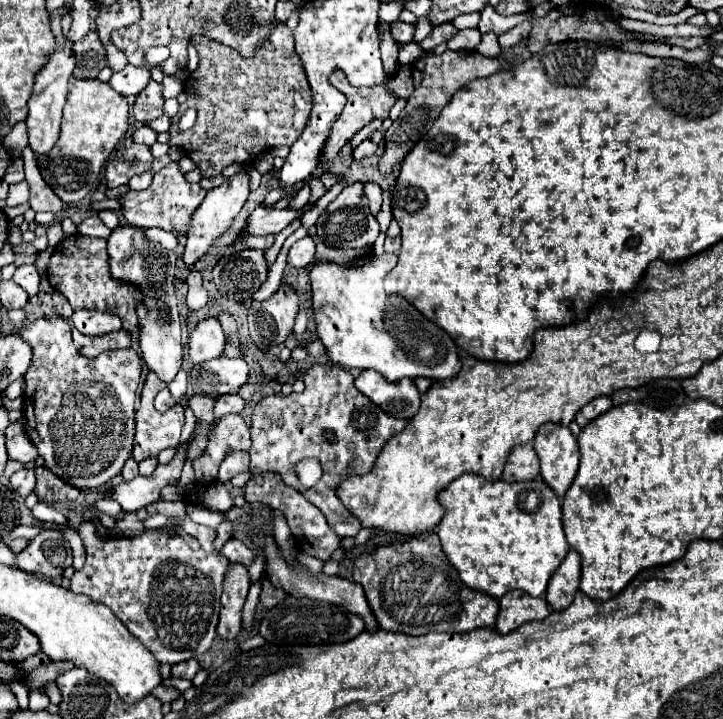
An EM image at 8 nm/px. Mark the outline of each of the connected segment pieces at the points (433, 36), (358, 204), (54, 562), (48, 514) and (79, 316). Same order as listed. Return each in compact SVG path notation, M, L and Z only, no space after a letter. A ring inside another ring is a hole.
M441 23L441 25L435 25L433 31L419 45L423 49L435 49L439 43L447 43L455 33L457 33L457 29L451 23Z
M355 181L355 183L347 185L337 195L337 199L333 203L329 203L329 207L317 219L317 223L315 223L317 235L323 239L323 243L327 247L363 247L363 245L375 243L375 239L379 235L379 223L365 209L369 205L369 199L363 193L363 189L365 189L365 185L361 181Z
M41 529L41 533L17 555L19 569L43 577L59 577L71 563L71 545L57 529Z
M37 503L37 505L33 507L33 515L35 515L39 521L59 523L59 527L63 527L63 529L69 527L67 517L65 517L59 509L55 509L55 507L51 507L51 505L45 505L45 503Z
M75 311L71 321L83 335L105 335L121 329L121 319L117 315L101 311Z

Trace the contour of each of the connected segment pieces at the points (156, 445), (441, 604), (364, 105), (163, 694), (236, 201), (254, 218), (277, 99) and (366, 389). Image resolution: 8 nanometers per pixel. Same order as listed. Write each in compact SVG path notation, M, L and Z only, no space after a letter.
M149 372L147 375L147 381L145 381L145 387L143 387L143 393L141 393L141 405L135 413L135 439L133 445L132 456L137 463L143 459L157 457L158 454L170 447L177 447L180 443L180 435L185 425L185 417L183 417L183 407L181 405L173 405L169 411L165 413L159 413L155 411L153 407L153 399L155 395L165 387L165 383L155 375L153 372Z
M435 533L417 535L403 545L377 547L357 555L353 579L363 585L371 611L385 631L405 635L425 635L431 631L465 633L477 627L495 627L497 623L497 599L463 587L455 567L441 551Z
M335 71L335 75L331 77L331 83L333 83L339 91L343 91L343 93L347 95L347 105L345 105L343 113L339 115L339 119L335 121L335 125L333 125L333 129L331 129L331 133L329 133L329 137L327 137L323 149L321 149L319 165L313 169L311 177L321 177L323 173L327 173L327 171L329 171L329 165L337 159L339 151L351 141L351 137L353 137L357 131L361 131L365 125L369 125L369 123L375 121L375 119L387 119L387 117L389 117L389 109L391 109L391 107L395 105L395 101L397 101L397 97L391 95L391 91L387 89L387 81L389 81L389 79L391 79L391 77L385 77L385 81L379 83L379 85L375 85L375 87L353 87L351 83L347 83L347 79L345 79L345 75L343 75L341 71Z
M164 685L155 687L151 694L157 697L162 703L170 703L182 695L179 691L175 689L167 689Z
M239 171L237 175L223 181L219 187L213 187L207 191L207 197L199 205L199 211L195 211L195 215L191 217L191 231L187 233L187 245L183 253L183 259L187 265L195 263L203 253L207 253L211 241L217 239L231 225L231 221L241 211L247 197L249 197L249 173L247 171Z
M257 207L257 209L247 217L245 233L247 233L247 235L255 235L255 237L279 233L279 231L283 231L293 219L297 219L297 217L301 217L301 211L289 211L289 209L275 211L275 209Z
M285 23L275 25L269 39L247 59L241 57L241 53L233 47L227 47L213 39L207 41L207 37L203 35L195 35L190 41L199 53L199 65L183 85L183 91L187 95L187 101L183 105L185 109L197 109L197 121L185 133L179 133L177 127L173 127L169 131L169 145L181 147L185 155L193 159L203 177L215 177L221 173L223 167L231 163L253 161L257 155L279 145L291 145L299 137L299 133L303 131L303 123L311 113L311 89L301 61L293 49L293 33Z
M367 369L361 371L361 375L355 379L355 385L387 415L409 421L419 411L421 393L417 391L411 379L401 379L399 383L387 383L383 375Z

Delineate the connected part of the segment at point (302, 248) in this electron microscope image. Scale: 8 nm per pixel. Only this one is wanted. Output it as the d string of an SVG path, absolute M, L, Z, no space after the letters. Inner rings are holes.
M311 237L299 239L291 249L289 249L289 265L293 267L307 267L315 259L315 243Z

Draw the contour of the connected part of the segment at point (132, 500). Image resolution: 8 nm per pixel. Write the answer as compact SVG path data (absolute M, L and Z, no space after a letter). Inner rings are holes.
M193 435L177 447L177 453L171 459L171 463L159 465L157 471L153 471L153 475L149 475L149 477L137 475L133 481L119 483L117 487L113 487L113 500L117 501L126 512L136 512L151 503L157 502L159 491L165 485L179 481L191 441L193 441Z

